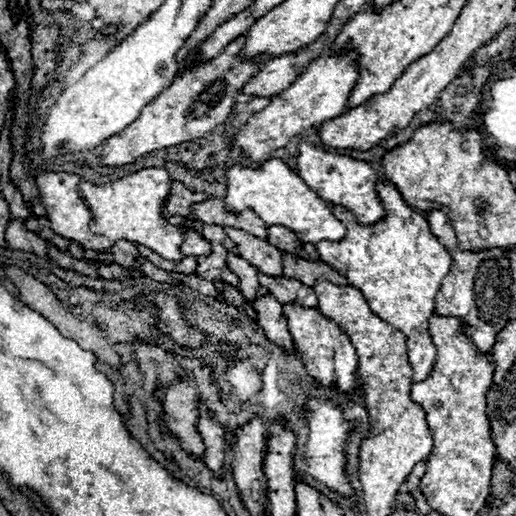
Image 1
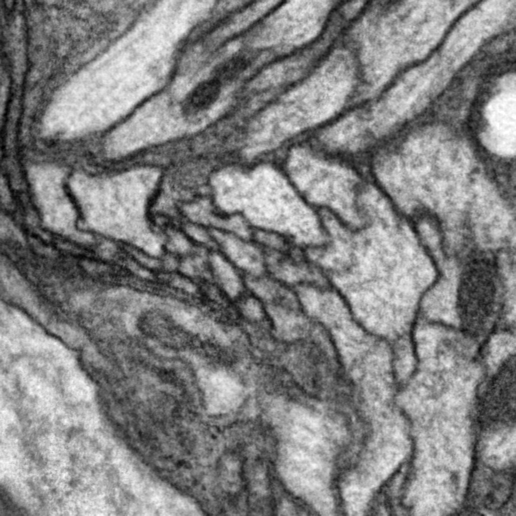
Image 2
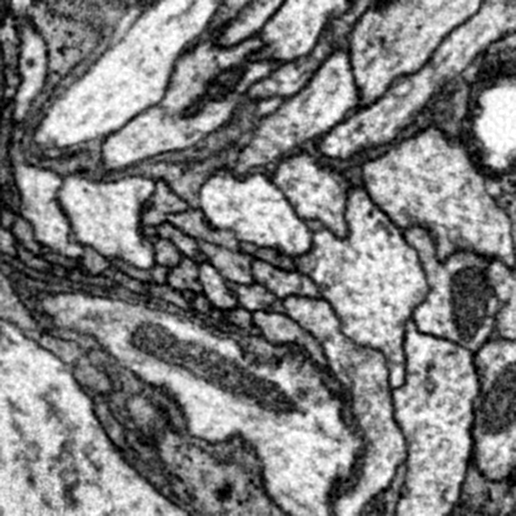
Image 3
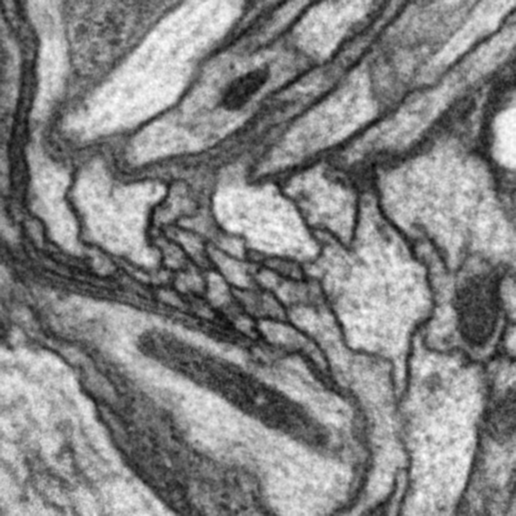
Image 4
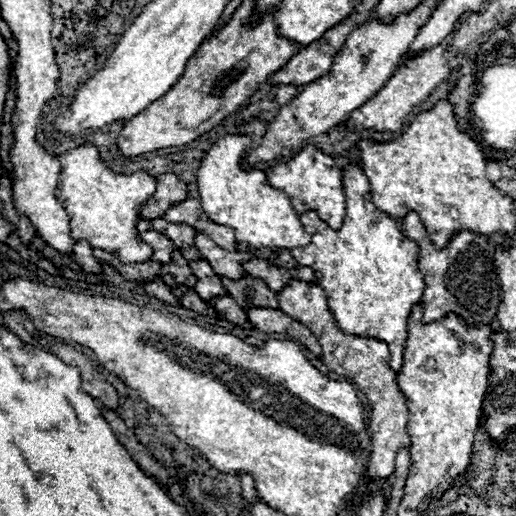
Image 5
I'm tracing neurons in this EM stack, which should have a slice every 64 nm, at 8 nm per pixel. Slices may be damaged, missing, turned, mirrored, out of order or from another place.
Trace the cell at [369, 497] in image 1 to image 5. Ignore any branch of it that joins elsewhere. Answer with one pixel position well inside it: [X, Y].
[366, 361]

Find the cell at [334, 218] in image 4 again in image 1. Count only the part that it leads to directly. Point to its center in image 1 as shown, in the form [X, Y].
[343, 182]

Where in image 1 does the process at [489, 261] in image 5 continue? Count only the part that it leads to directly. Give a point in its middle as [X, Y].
[479, 289]

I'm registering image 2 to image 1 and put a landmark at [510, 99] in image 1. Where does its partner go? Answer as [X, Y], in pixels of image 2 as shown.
[502, 113]

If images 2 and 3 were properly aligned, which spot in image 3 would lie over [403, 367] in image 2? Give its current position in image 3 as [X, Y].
[395, 381]

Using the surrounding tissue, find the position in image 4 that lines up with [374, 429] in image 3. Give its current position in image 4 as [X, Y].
[375, 444]

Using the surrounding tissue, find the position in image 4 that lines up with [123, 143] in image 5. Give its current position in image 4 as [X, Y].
[137, 147]

